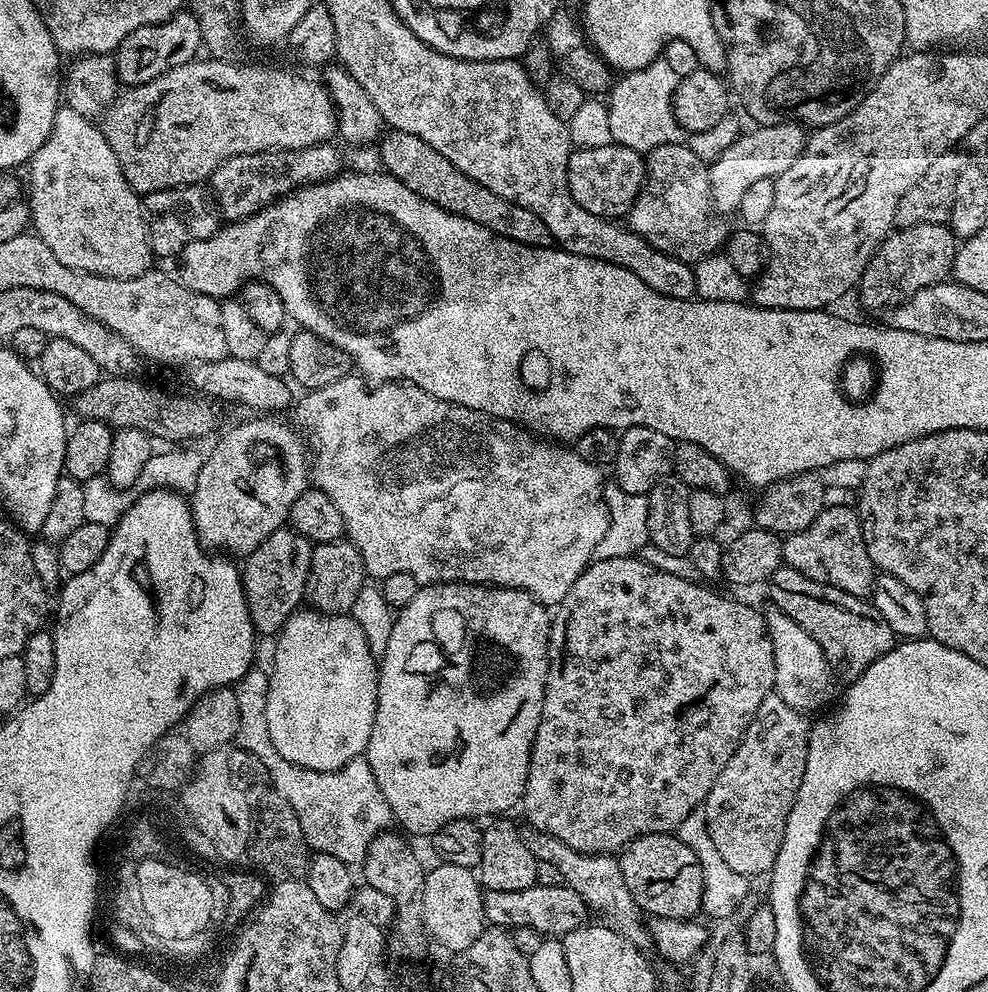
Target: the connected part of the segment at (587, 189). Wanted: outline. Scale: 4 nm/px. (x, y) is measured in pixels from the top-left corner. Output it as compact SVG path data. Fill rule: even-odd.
M621 144L597 148L576 148L568 159L570 194L582 210L605 218L624 218L640 196L646 175L646 160L641 153Z

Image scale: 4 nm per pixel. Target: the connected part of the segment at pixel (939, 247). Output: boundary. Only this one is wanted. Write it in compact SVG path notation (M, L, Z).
M947 224L910 226L893 231L876 249L862 274L858 285L861 306L883 313L905 304L918 290L926 290L926 286L945 283L952 275L957 247L957 238Z

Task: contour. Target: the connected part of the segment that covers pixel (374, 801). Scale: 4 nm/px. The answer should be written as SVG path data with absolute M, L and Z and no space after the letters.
M254 666L234 685L238 698L235 743L268 771L271 787L288 803L290 810L298 814L304 841L313 853L325 852L349 866L363 865L370 842L374 842L381 832L389 831L394 824L390 802L386 802L378 778L374 778L374 770L370 770L364 758L346 762L346 766L333 772L319 772L286 762L286 758L274 750L270 729L266 726L268 678L265 669L263 672L260 666Z

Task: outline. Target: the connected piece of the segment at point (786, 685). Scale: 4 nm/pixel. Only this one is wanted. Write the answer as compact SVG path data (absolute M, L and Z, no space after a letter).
M772 606L769 609L765 611L765 620L774 651L775 695L782 698L792 709L798 709L802 714L816 711L819 713L821 710L827 709L833 703L834 673L826 662L826 654L822 654L822 646L818 646L818 642L814 642L814 638L810 638L810 634L806 634L806 630L802 630L779 608Z

